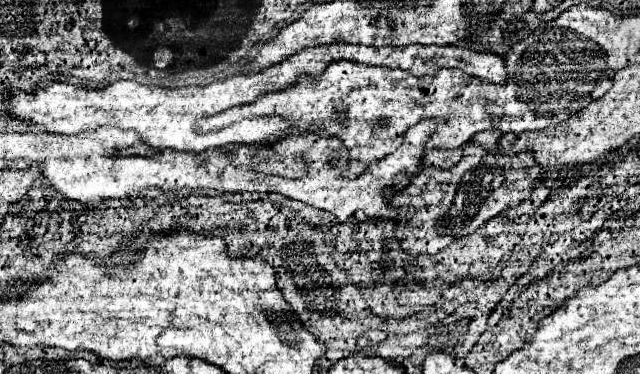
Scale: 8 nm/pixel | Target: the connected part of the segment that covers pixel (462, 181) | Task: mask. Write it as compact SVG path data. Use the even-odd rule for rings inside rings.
M469 143L457 165L453 165L451 169L425 167L411 179L411 183L403 191L397 191L393 195L391 205L395 205L399 209L399 215L395 219L397 221L395 237L401 241L403 249L407 249L409 253L433 255L439 249L447 247L453 239L473 233L487 219L521 203L523 199L529 199L537 177L539 177L539 169L535 169L535 165L531 165L531 157L527 157L527 153L521 153L517 157L507 157L507 155L501 155L495 151L485 151L475 143Z

